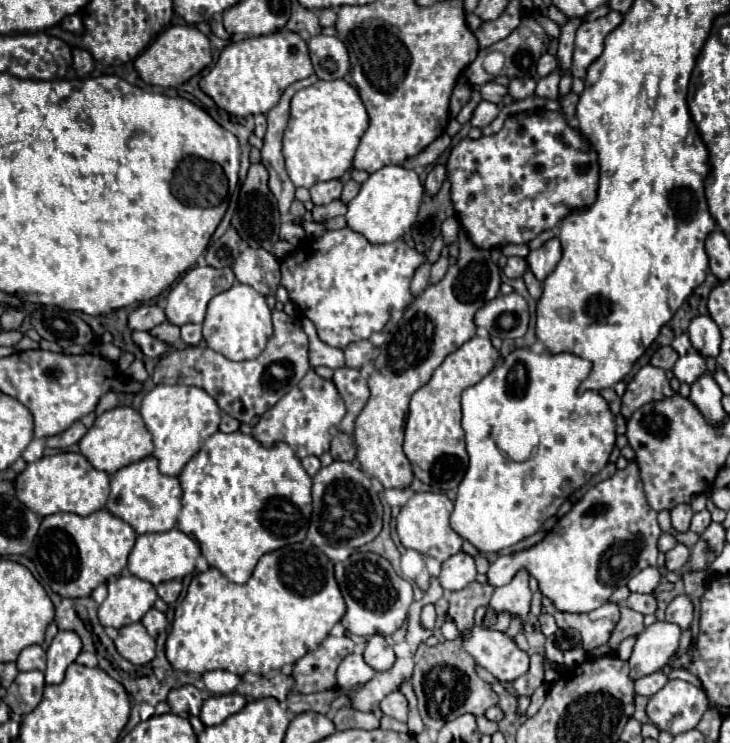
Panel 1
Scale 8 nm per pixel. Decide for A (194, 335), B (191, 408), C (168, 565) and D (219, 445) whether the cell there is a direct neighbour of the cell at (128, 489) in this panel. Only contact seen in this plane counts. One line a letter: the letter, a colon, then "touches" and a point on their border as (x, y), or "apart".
A: apart
B: touches (160, 469)
C: touches (157, 532)
D: touches (180, 500)

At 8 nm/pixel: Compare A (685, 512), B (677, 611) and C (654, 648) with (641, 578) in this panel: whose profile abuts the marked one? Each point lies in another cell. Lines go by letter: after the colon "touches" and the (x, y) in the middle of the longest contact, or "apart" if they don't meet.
A: apart
B: apart
C: apart

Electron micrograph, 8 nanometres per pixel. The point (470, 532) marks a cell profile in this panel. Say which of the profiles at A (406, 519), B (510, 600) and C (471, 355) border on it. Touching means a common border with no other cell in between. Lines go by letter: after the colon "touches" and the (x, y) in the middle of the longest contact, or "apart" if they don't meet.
A: touches (452, 527)
B: apart
C: touches (461, 421)

